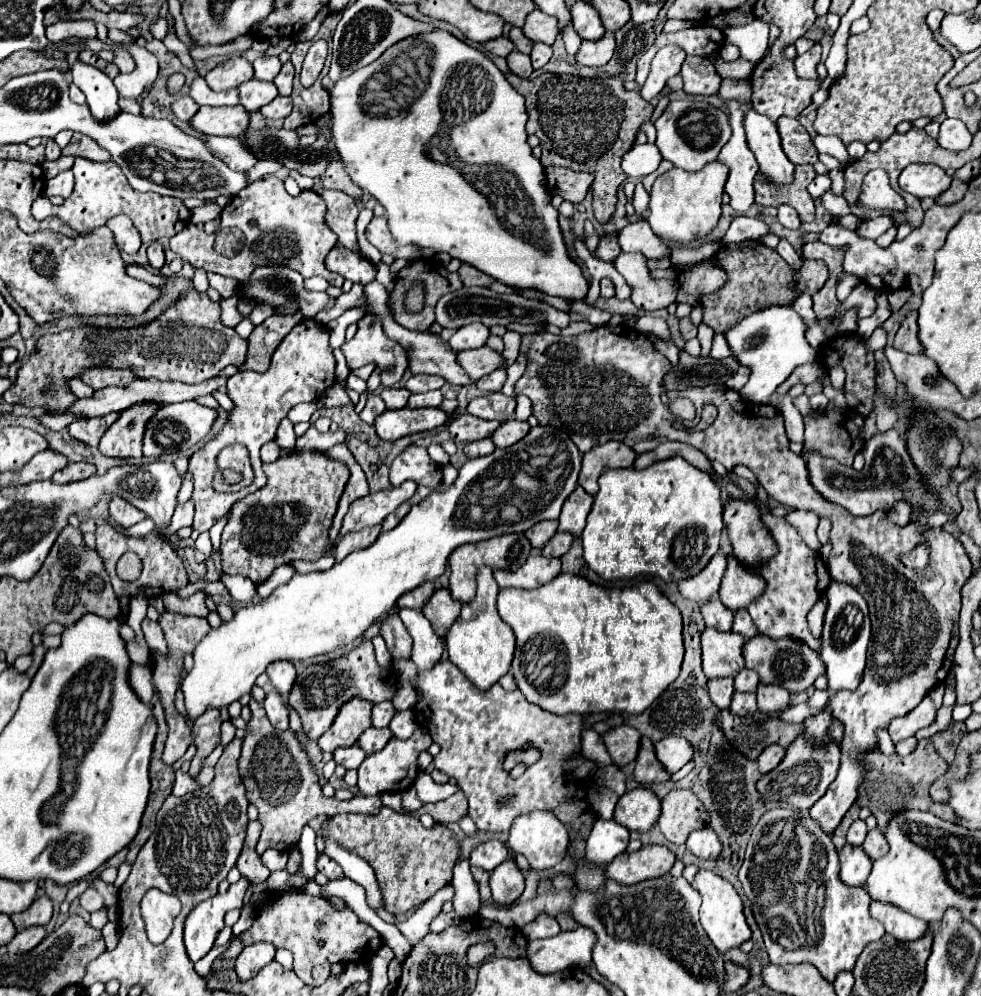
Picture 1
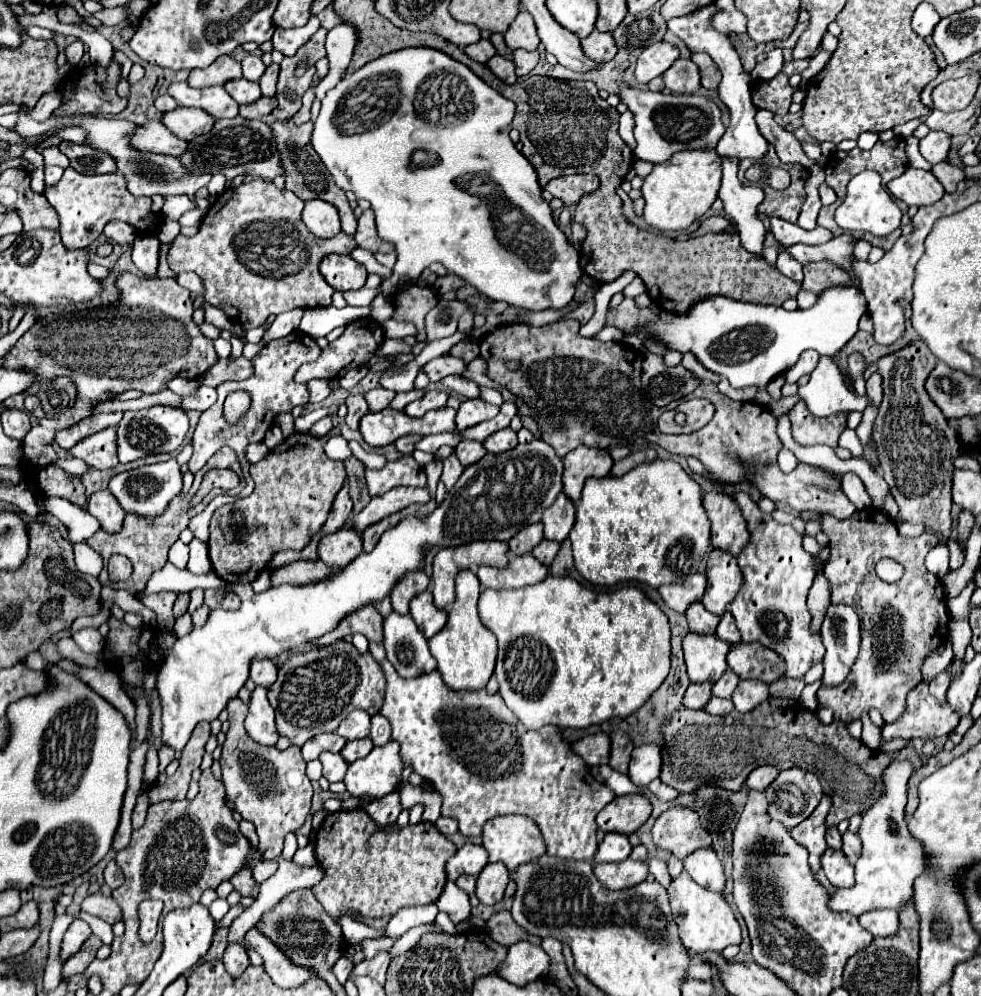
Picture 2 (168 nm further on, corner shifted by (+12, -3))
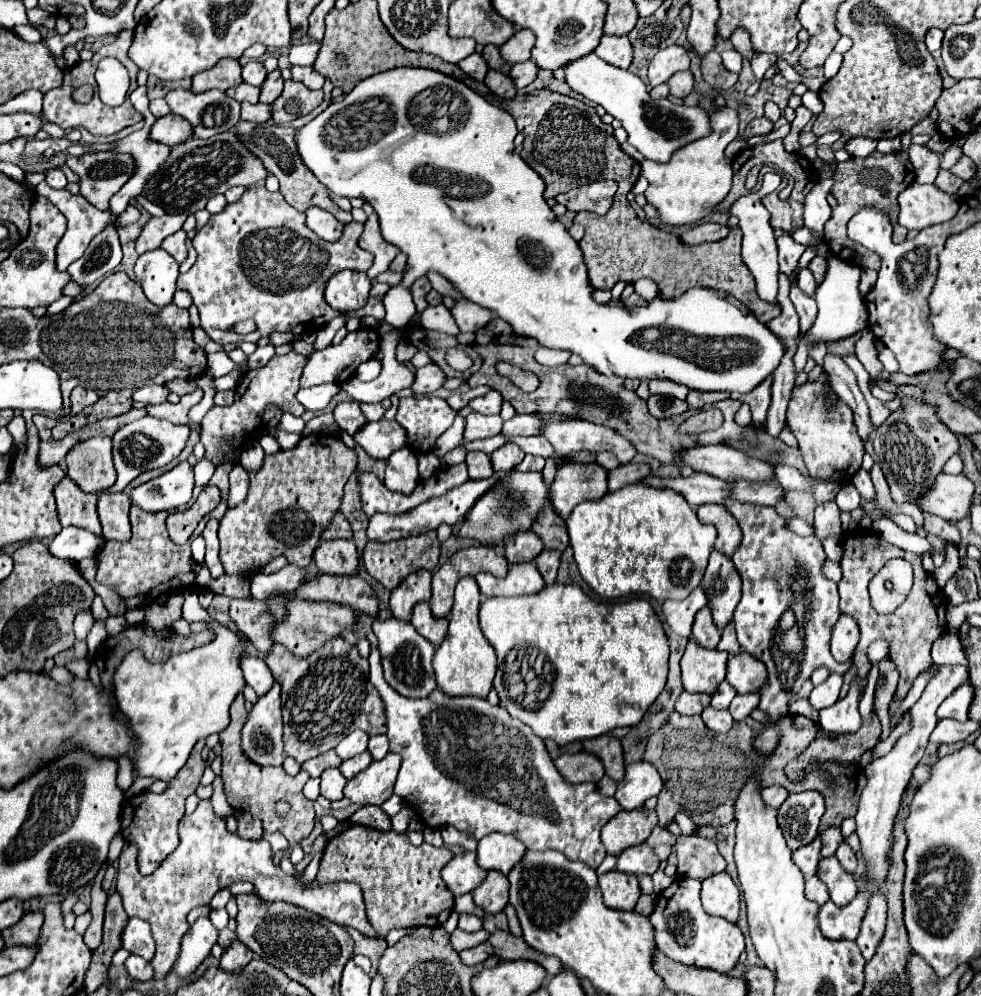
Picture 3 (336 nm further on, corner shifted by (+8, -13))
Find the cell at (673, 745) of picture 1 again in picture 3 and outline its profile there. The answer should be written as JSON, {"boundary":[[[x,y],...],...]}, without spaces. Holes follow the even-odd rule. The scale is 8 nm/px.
{"boundary":[[[638,761],[626,765],[626,775],[616,787],[614,799],[624,811],[632,811],[644,805],[646,799],[656,797],[662,789],[662,779],[648,761]]]}

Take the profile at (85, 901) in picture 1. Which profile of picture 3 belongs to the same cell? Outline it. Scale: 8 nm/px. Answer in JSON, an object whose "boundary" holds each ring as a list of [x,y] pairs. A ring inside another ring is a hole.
{"boundary":[[[132,917],[122,933],[122,947],[134,955],[140,955],[146,961],[152,961],[156,953],[156,943],[152,939],[150,925],[138,917]]]}

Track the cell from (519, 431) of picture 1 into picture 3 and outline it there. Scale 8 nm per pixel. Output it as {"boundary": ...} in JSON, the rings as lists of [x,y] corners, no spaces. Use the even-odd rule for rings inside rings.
{"boundary":[[[506,443],[500,449],[496,449],[490,457],[494,471],[512,471],[524,459],[524,451],[514,443]]]}

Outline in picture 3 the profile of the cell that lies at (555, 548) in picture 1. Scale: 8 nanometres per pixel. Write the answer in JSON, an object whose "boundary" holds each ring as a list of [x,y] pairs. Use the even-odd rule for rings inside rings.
{"boundary":[[[544,549],[536,559],[534,559],[540,575],[544,577],[546,585],[552,585],[556,581],[556,571],[560,567],[560,553],[558,551],[548,551]]]}

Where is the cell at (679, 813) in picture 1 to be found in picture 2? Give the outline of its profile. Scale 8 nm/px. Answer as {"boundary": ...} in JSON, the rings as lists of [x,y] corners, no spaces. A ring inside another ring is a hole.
{"boundary":[[[674,805],[656,819],[652,839],[656,847],[670,851],[678,859],[684,859],[694,849],[712,845],[712,839],[700,825],[696,811],[684,805]]]}

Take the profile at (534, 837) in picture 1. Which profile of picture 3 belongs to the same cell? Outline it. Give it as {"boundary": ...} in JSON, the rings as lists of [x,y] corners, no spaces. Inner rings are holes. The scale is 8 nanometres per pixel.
{"boundary":[[[490,833],[478,841],[478,865],[486,871],[500,871],[504,875],[524,857],[526,847],[512,835]]]}

